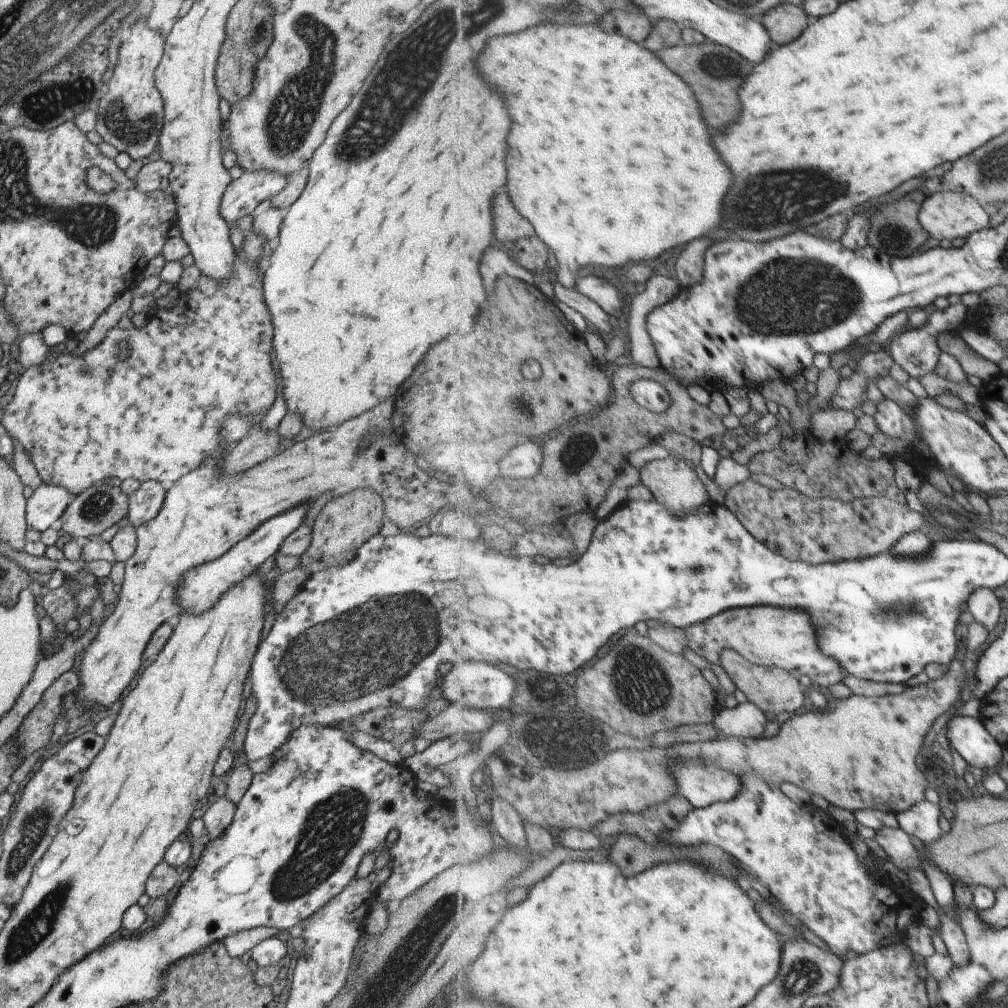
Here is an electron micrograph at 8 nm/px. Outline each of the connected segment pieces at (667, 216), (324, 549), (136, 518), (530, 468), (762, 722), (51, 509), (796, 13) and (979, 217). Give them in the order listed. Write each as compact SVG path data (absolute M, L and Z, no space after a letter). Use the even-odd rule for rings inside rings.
M546 24L544 28L530 28L526 32L518 32L516 36L500 36L500 40L492 40L484 52L484 62L480 56L478 68L484 70L488 82L504 92L504 98L510 100L508 106L512 108L512 116L516 116L516 128L512 128L508 156L508 168L512 176L510 194L516 208L520 208L520 212L524 212L528 220L536 224L537 236L556 254L559 264L555 267L552 280L557 285L578 291L580 276L576 274L584 266L624 267L630 262L639 264L640 260L650 263L672 248L690 244L692 240L710 234L722 224L724 200L734 182L734 174L712 144L712 134L702 116L702 106L694 94L694 86L690 82L686 84L687 81L667 61L663 61L662 56L645 48L643 43L637 44L620 33L604 32L599 25L592 28L592 24Z
M358 488L343 496L332 497L314 518L314 523L311 525L312 544L300 556L299 567L304 568L304 572L310 576L332 566L348 564L370 536L380 533L384 516L382 499L370 488Z
M156 480L141 482L140 488L129 496L129 522L135 528L158 516L167 487Z
M532 439L512 452L500 468L500 478L507 480L532 479L544 466L544 450L537 439Z
M754 701L736 705L731 709L723 708L715 719L716 730L718 730L718 734L721 737L761 737L764 734L764 730L766 730L766 724L768 724L763 712L764 710Z
M44 483L38 486L25 505L27 527L42 533L58 525L73 498L66 488Z
M788 3L769 11L762 22L771 33L774 44L786 46L798 40L804 30L811 27L812 18L804 7Z
M938 192L927 198L921 212L922 225L930 232L931 237L939 241L969 239L978 232L990 229L992 224L991 209L982 205L974 196L960 192Z

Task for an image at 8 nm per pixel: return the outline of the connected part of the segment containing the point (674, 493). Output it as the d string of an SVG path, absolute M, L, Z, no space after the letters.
M671 455L666 459L652 461L641 468L641 474L642 483L652 492L655 500L668 504L676 516L698 514L711 503L704 480L684 458Z

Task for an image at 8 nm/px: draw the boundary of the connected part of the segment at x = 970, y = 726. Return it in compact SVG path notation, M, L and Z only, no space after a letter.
M954 717L948 723L950 741L972 767L994 771L1005 762L1006 752L980 717Z

